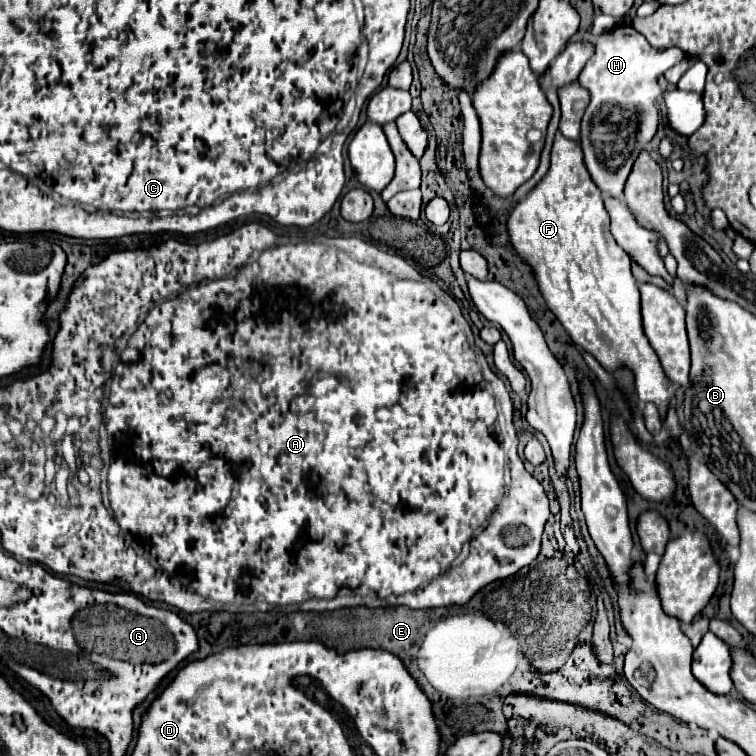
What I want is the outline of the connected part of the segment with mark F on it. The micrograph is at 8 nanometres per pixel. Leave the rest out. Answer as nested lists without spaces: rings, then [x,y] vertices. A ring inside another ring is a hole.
[[[561,132],[555,134],[551,148],[551,166],[543,180],[509,214],[507,232],[515,254],[527,266],[531,266],[547,308],[563,324],[573,342],[577,342],[589,354],[593,354],[599,360],[599,364],[603,364],[603,368],[607,368],[609,372],[617,372],[621,366],[631,368],[635,372],[637,398],[641,402],[653,402],[659,408],[661,416],[665,416],[665,410],[671,402],[671,396],[665,388],[667,376],[641,326],[639,290],[631,274],[631,260],[627,252],[623,252],[623,248],[615,244],[615,238],[609,232],[609,216],[603,206],[601,192],[593,184],[585,168],[583,150],[577,140],[565,138]]]

